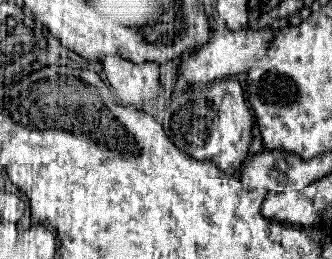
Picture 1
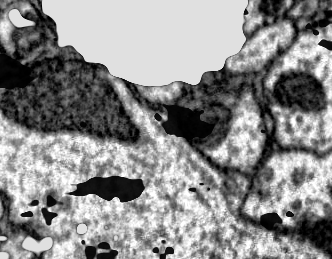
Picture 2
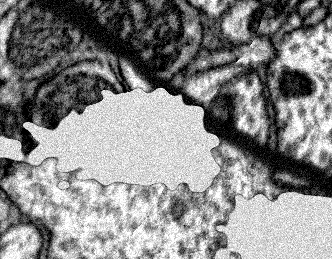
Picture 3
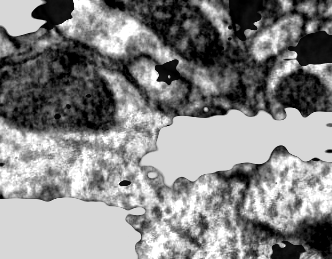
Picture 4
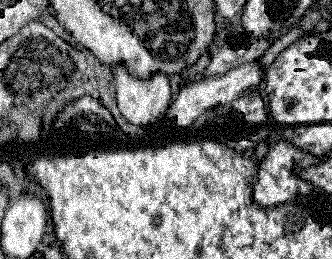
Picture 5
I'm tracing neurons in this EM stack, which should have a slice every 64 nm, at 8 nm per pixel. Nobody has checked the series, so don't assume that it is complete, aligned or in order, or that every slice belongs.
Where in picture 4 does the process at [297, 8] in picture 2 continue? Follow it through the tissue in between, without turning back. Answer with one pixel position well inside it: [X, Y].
[307, 8]

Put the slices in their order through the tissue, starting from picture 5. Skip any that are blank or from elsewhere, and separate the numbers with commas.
5, 3, 1, 2, 4

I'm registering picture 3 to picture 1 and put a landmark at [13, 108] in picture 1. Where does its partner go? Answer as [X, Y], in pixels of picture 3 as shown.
[30, 105]

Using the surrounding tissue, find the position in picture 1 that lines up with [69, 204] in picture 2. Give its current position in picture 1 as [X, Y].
[85, 204]

